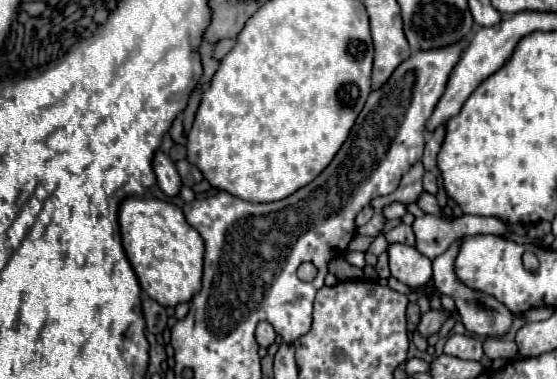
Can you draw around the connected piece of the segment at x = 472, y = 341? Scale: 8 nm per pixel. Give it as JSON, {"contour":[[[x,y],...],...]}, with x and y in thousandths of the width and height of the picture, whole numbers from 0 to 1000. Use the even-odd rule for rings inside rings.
{"contour":[[[810,884],[799,905],[799,931],[824,947],[864,953],[867,916],[864,916],[864,900],[849,884]]]}

